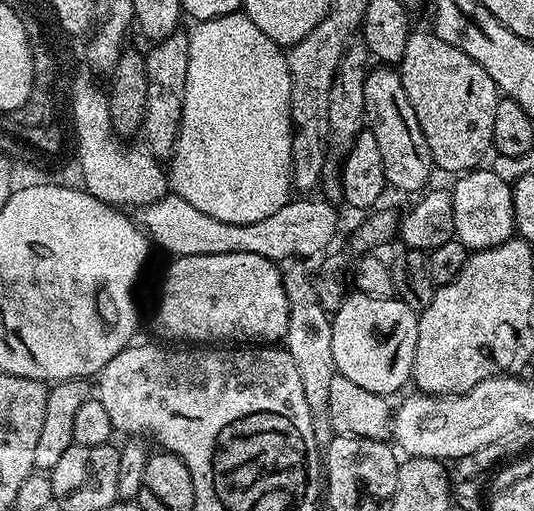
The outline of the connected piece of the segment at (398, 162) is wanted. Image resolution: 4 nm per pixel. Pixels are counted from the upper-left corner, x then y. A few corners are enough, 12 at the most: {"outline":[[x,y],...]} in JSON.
{"outline":[[399,69],[367,71],[366,126],[385,183],[415,195],[434,175]]}

